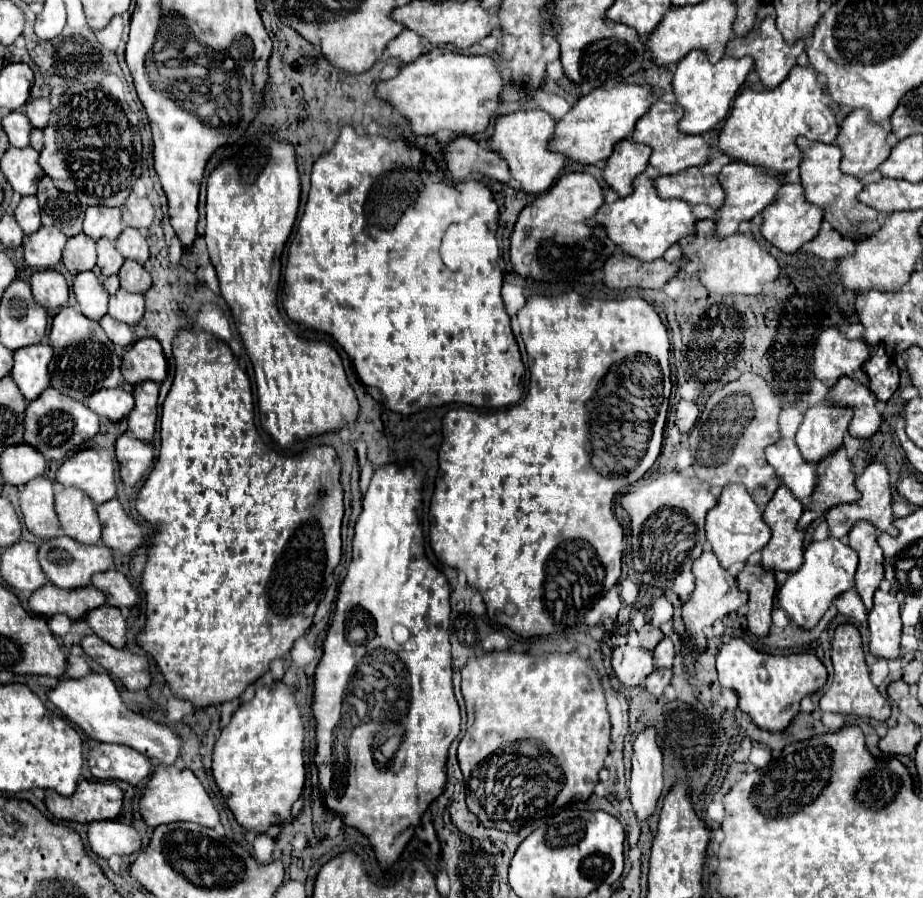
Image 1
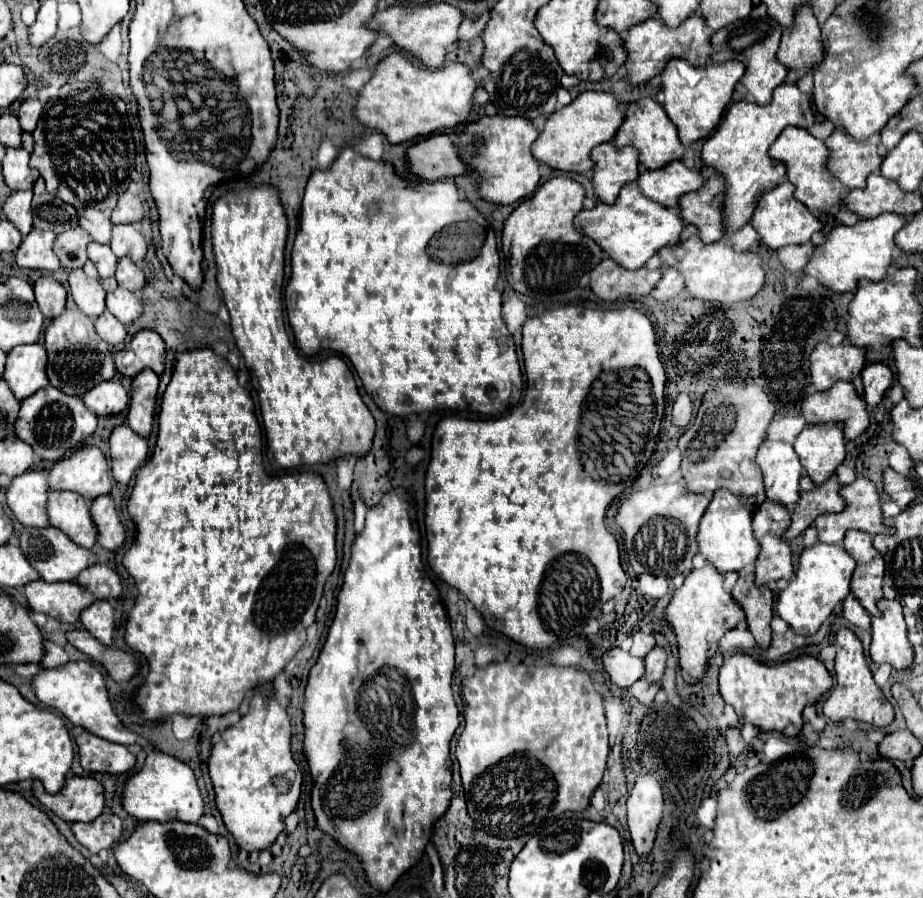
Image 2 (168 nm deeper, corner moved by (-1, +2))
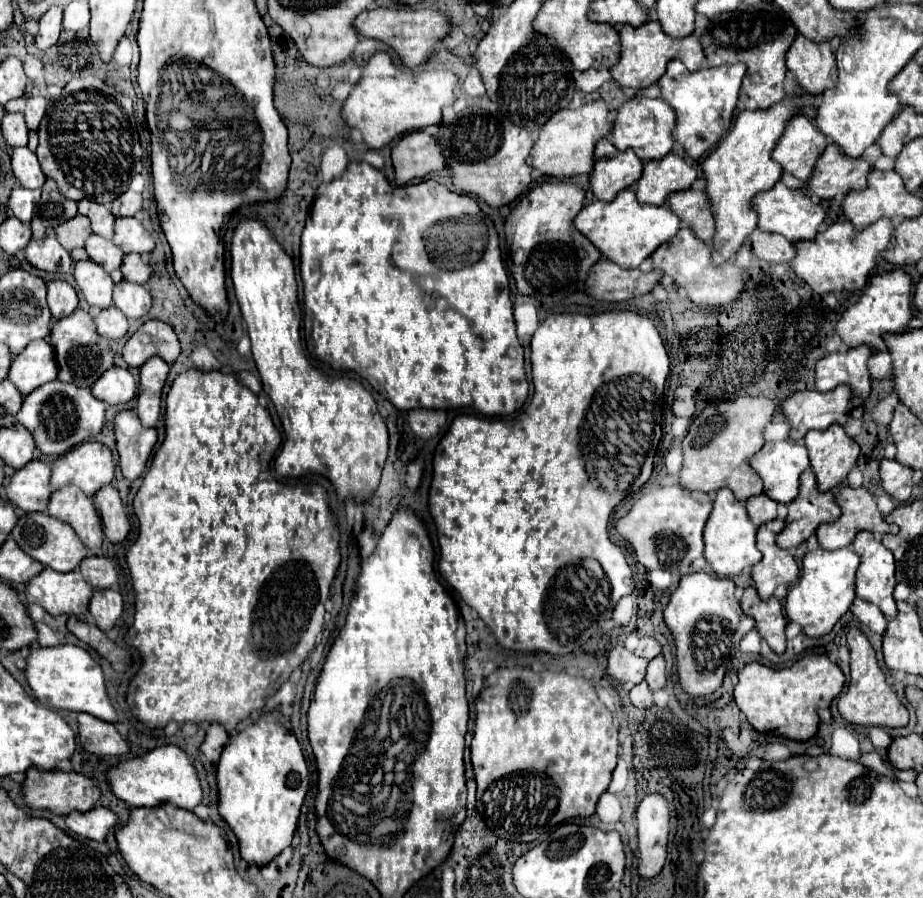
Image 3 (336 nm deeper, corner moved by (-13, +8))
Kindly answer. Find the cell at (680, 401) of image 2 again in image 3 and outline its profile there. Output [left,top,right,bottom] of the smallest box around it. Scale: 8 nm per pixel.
[672,387,696,417]

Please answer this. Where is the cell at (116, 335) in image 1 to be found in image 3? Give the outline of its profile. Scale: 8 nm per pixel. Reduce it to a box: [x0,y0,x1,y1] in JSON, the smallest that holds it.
[94,305,128,339]

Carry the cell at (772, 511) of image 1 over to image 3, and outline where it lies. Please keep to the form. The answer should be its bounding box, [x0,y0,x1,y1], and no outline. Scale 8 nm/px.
[752,519,798,601]

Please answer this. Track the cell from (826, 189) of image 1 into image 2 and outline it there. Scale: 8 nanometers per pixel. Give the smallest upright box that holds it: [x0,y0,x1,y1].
[770,127,844,213]

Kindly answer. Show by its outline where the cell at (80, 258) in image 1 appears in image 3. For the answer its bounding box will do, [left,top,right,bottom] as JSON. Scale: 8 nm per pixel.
[56,215,92,251]

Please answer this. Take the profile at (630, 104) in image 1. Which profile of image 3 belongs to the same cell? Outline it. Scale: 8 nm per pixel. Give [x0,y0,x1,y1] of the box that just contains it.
[528,101,612,179]

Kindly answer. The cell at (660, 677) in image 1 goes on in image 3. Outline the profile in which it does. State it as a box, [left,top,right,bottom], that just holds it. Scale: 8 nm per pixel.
[630,683,652,709]

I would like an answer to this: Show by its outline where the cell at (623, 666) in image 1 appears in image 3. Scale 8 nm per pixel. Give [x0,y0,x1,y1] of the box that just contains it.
[608,645,648,685]

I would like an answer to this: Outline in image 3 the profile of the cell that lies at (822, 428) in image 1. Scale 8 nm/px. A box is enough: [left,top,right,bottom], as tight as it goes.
[804,425,860,491]

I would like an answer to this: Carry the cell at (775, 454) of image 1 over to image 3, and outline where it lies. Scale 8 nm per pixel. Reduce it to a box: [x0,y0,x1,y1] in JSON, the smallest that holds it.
[750,441,810,503]

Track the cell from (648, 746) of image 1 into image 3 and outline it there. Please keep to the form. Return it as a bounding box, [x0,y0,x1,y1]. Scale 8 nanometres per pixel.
[636,795,670,879]

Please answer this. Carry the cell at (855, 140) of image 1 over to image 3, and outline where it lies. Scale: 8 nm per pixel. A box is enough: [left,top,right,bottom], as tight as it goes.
[802,145,872,199]

